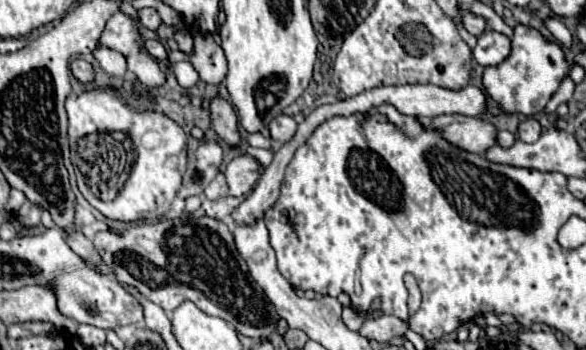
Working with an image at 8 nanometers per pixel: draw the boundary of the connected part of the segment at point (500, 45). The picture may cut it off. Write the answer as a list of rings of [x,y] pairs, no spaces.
[[[487,29],[477,39],[477,47],[473,49],[473,59],[481,67],[497,67],[499,63],[503,63],[503,59],[507,59],[509,53],[511,53],[511,39],[497,31]]]

